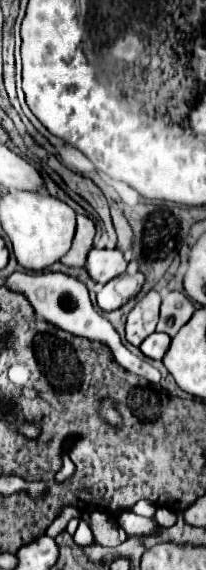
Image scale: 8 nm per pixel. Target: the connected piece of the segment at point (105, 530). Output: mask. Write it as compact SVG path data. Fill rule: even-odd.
M95 510L89 515L89 526L95 542L100 546L115 548L127 538L127 534L117 526L117 522L113 518L109 518L106 512Z

